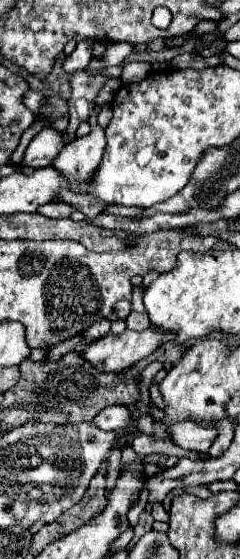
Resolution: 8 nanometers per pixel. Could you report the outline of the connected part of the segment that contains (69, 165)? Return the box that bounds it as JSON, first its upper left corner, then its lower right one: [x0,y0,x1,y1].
[53,112,105,183]

